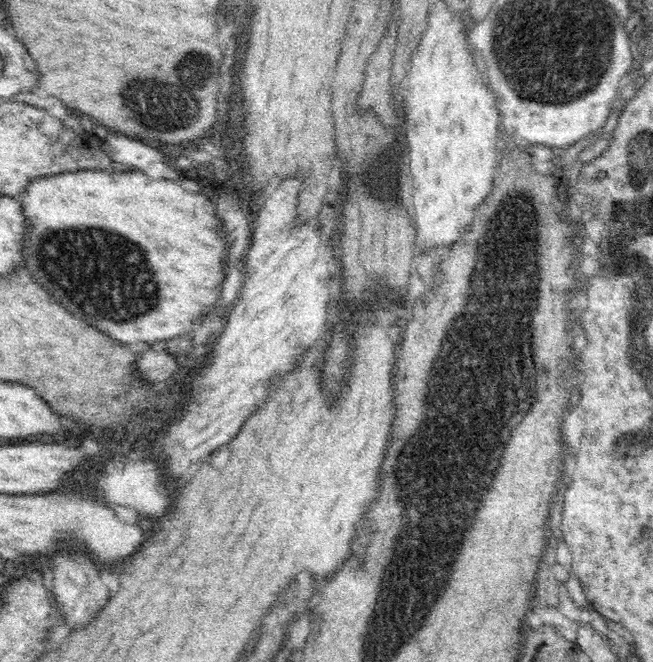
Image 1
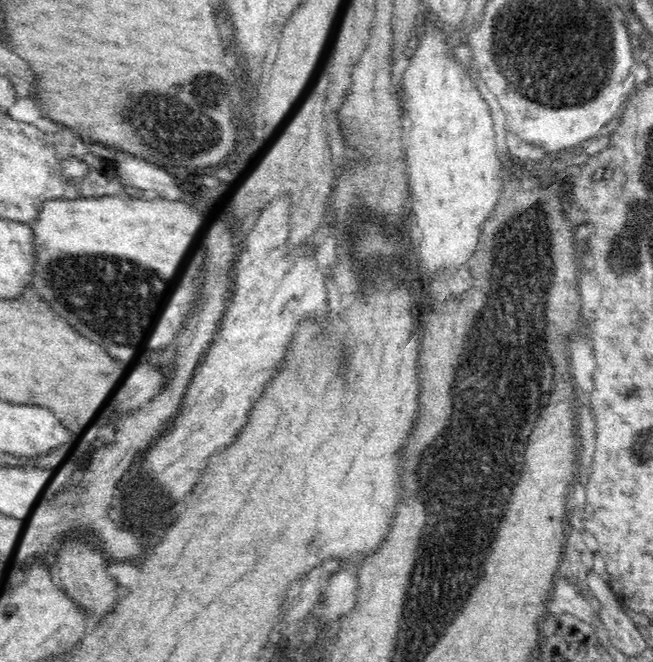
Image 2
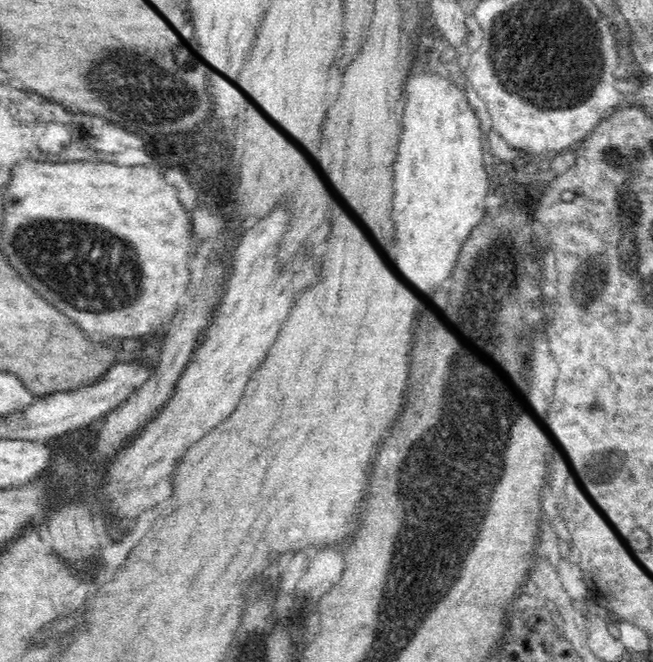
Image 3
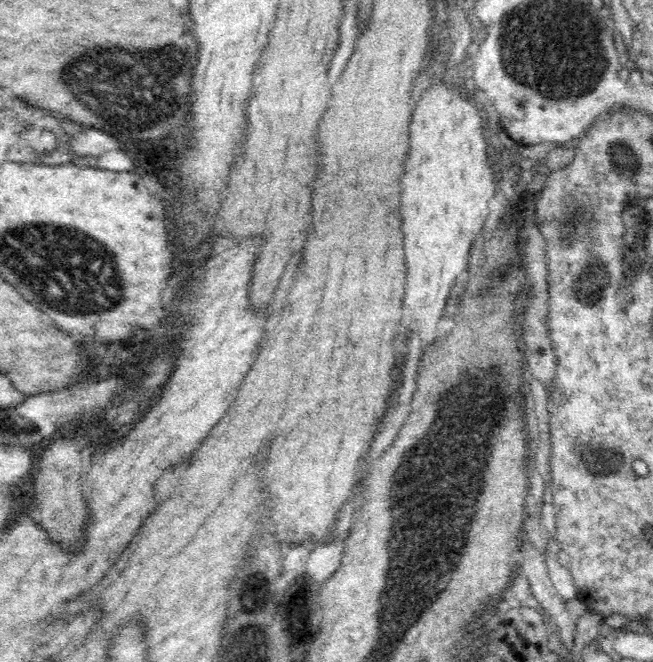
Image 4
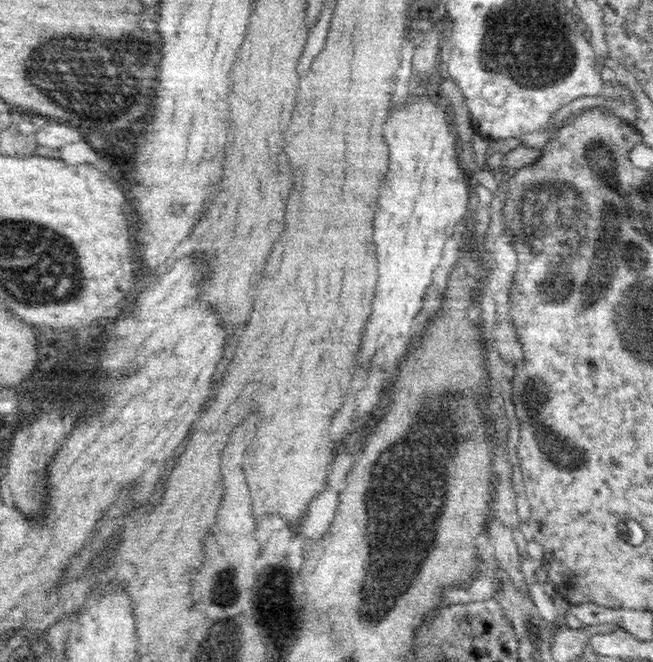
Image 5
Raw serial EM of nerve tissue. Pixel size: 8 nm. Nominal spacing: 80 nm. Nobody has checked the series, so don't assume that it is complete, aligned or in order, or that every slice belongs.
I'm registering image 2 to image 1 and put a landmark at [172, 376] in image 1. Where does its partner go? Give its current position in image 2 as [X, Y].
[176, 385]

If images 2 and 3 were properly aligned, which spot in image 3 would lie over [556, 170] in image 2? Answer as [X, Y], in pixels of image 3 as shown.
[543, 174]

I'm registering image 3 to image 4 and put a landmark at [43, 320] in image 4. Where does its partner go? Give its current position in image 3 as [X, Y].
[48, 316]

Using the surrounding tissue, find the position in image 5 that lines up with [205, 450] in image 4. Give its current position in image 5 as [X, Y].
[180, 445]

